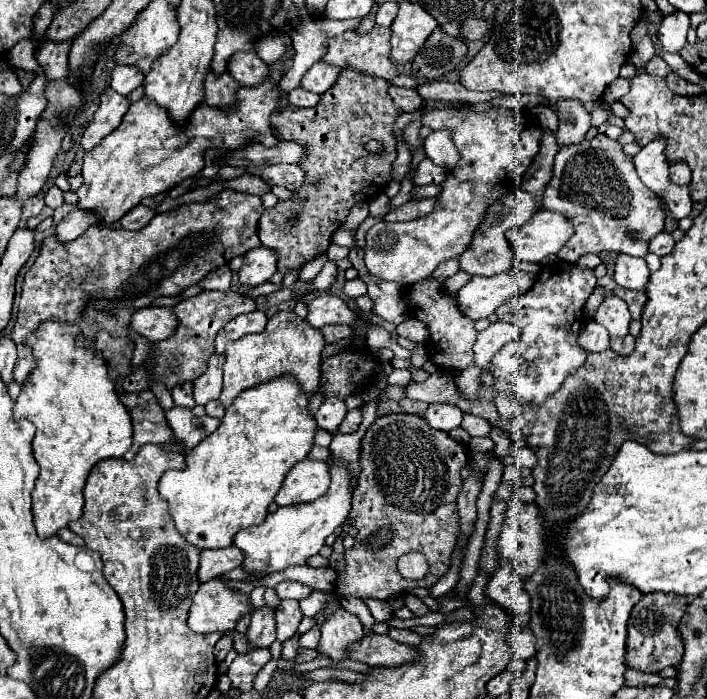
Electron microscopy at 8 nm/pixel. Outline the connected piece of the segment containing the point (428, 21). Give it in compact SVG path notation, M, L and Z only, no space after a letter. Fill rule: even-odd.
M402 2L396 20L392 22L392 38L390 38L390 58L396 64L408 64L414 60L416 52L424 46L426 38L438 22L414 2Z

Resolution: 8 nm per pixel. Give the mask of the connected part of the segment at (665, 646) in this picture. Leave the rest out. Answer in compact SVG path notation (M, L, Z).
M664 592L642 596L642 600L632 608L628 620L626 664L642 672L660 672L666 666L676 666L682 660L682 640L678 634L678 624L686 608L688 608L686 596L664 594Z

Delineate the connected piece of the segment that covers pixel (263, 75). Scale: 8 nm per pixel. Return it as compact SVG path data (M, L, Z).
M238 52L230 64L228 72L234 80L240 82L240 86L256 86L268 80L268 66L258 58L256 52Z

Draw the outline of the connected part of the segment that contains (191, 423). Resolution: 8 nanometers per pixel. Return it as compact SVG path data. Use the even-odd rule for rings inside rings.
M194 406L192 410L172 408L166 412L166 422L172 430L172 436L180 440L186 450L198 446L220 426L220 420L208 416L204 412L204 406Z

